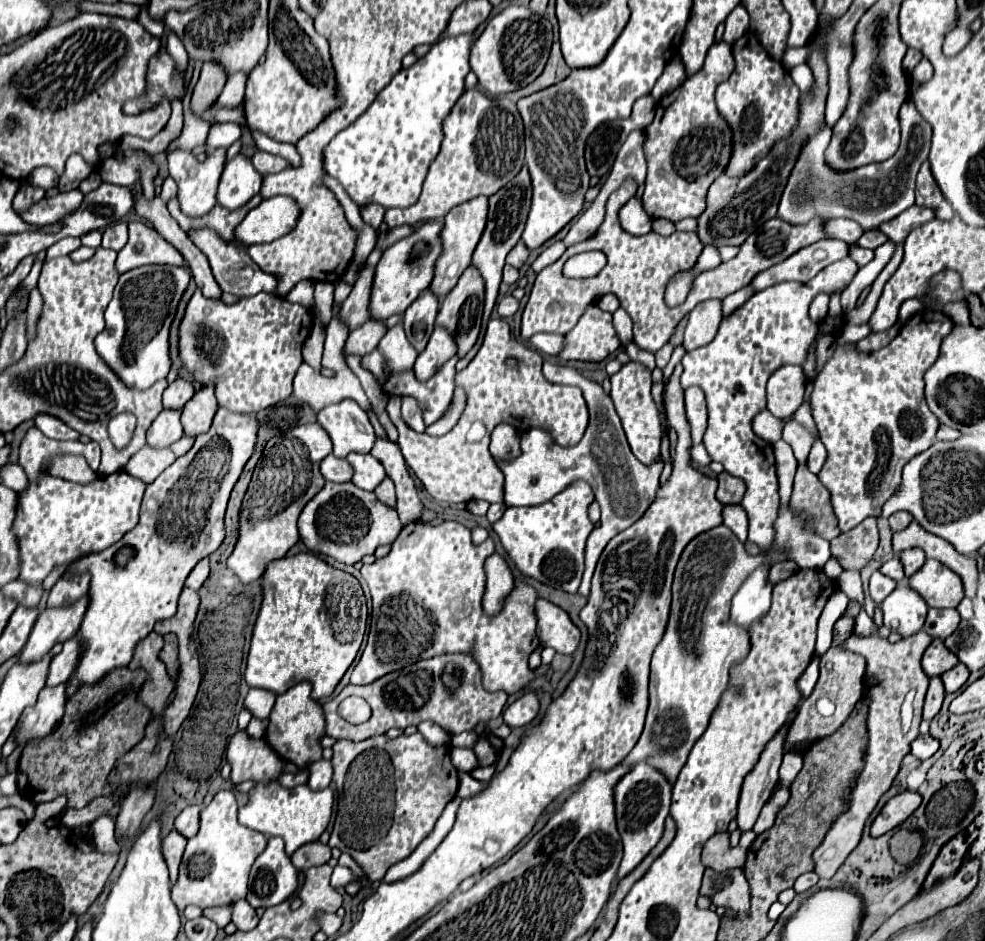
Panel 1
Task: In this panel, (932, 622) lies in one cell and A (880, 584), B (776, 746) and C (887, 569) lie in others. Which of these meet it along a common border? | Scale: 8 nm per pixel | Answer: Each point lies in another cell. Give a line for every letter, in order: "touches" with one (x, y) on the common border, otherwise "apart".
A: apart
B: apart
C: apart

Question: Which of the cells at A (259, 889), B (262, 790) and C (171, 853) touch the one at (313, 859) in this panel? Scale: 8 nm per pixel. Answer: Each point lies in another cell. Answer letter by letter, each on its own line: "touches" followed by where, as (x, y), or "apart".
A: touches (294, 865)
B: touches (302, 845)
C: apart

